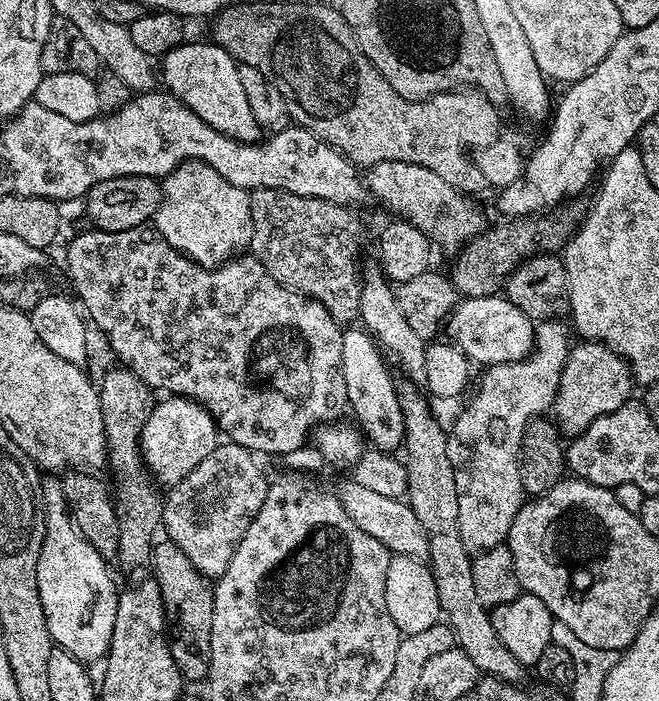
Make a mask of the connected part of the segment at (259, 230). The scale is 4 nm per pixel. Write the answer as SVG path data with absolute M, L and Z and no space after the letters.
M253 188L250 192L251 255L266 266L278 283L326 306L328 313L341 326L351 325L360 314L360 224L348 212L351 211L345 205L326 202L322 198L306 198L302 194L290 194L273 188Z

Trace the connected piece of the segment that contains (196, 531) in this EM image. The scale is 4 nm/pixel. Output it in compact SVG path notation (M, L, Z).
M220 442L182 482L167 489L163 531L204 576L218 578L228 569L234 550L238 550L246 530L250 530L250 522L266 502L270 480L264 477L256 460L259 459L240 444Z

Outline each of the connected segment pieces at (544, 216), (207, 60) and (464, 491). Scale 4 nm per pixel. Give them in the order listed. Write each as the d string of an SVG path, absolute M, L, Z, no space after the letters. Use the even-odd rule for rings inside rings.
M557 206L534 216L512 218L500 222L497 228L489 227L480 235L468 240L455 253L450 279L461 297L482 298L497 295L507 285L510 274L531 256L551 256L563 253L578 227L578 215L572 206Z
M185 42L170 50L162 57L164 64L163 87L177 96L183 104L190 106L202 122L214 126L231 140L239 140L246 144L257 143L261 139L260 123L250 110L250 102L246 102L246 90L242 90L240 65L218 43L191 44Z
M563 319L542 320L535 325L536 340L530 346L528 355L520 360L515 360L509 364L493 364L483 369L484 377L480 380L480 385L476 388L476 393L472 397L467 397L468 405L460 412L460 417L453 422L452 428L448 432L448 457L450 458L450 466L454 466L454 486L458 490L458 530L462 534L462 542L467 546L469 553L485 552L494 546L505 543L510 534L510 526L514 526L514 518L518 514L518 510L522 507L526 499L526 493L522 486L522 478L520 477L520 451L522 450L522 434L526 430L526 426L531 420L543 417L544 412L553 407L556 403L556 391L560 385L562 378L562 370L566 366L566 358L570 347L570 339L568 340L568 332L570 336L570 328L567 323L564 325Z

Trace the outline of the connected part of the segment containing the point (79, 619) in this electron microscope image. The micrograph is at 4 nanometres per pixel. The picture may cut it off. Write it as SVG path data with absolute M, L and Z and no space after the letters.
M48 478L42 484L42 511L44 513L44 541L38 554L38 598L42 598L42 610L46 614L46 626L55 647L85 662L103 661L114 634L114 618L118 610L118 587L108 573L109 561L90 542L82 538L68 510L61 481Z

